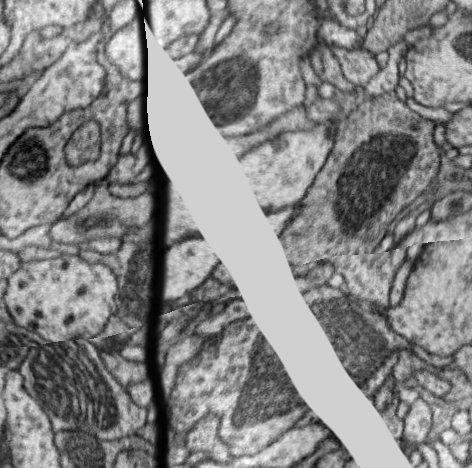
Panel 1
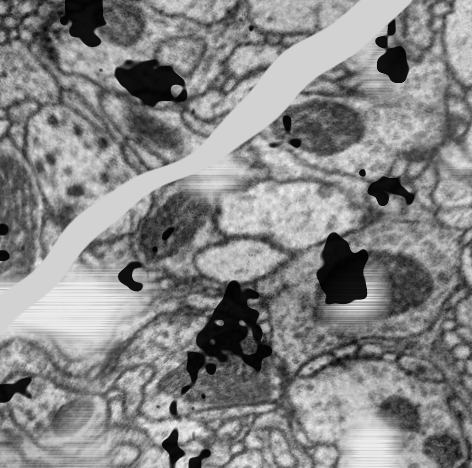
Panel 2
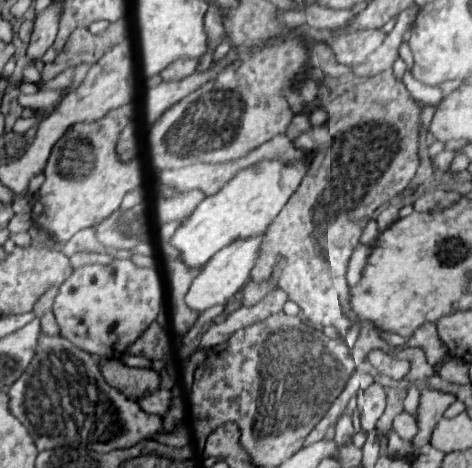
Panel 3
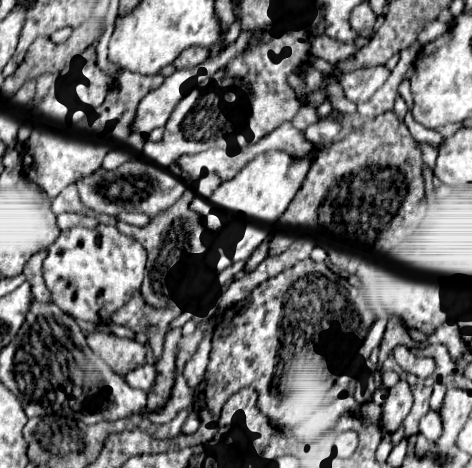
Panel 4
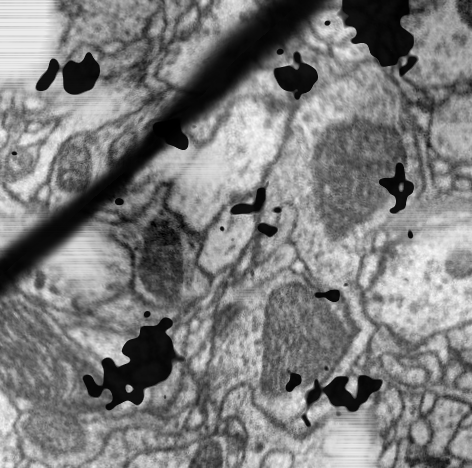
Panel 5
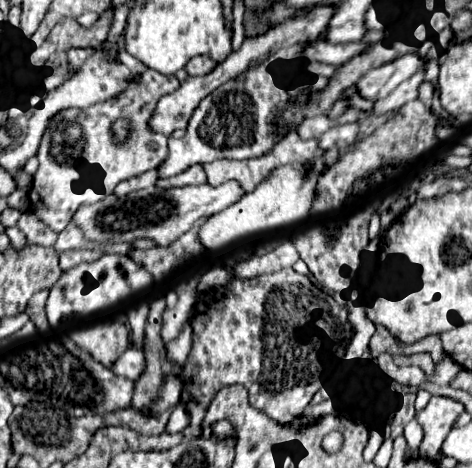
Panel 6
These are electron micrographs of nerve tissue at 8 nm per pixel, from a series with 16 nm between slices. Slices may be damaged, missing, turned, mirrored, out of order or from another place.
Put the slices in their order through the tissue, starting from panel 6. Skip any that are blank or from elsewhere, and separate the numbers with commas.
6, 5, 4, 3, 2, 1

